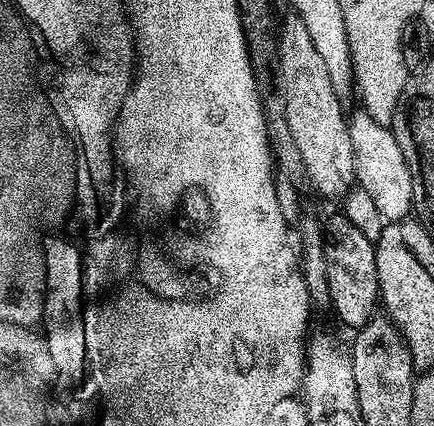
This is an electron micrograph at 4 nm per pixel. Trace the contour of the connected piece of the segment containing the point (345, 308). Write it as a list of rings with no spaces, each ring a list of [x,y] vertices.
[[[344,215],[331,217],[328,221],[326,219],[323,239],[331,308],[334,315],[339,316],[351,331],[358,331],[376,314],[380,304],[374,244]]]

